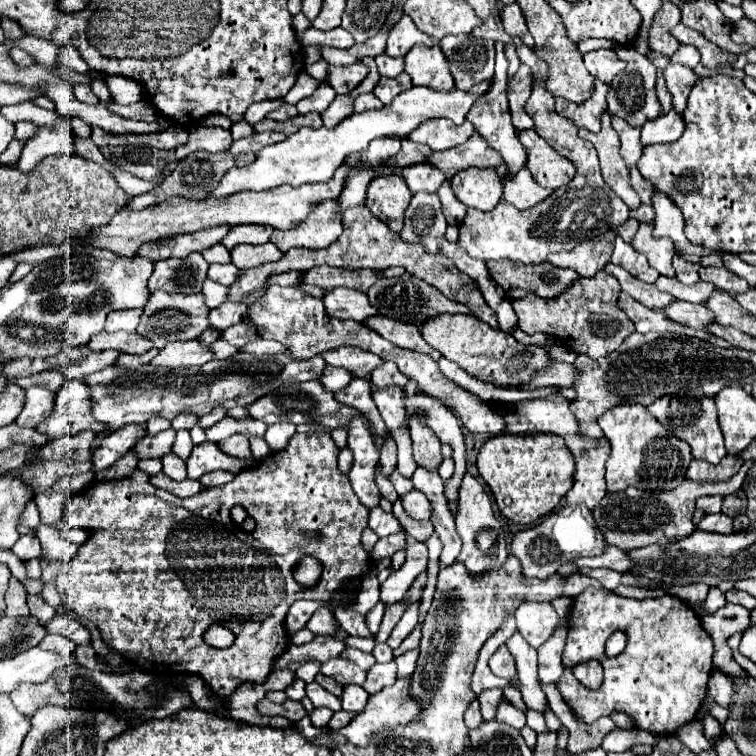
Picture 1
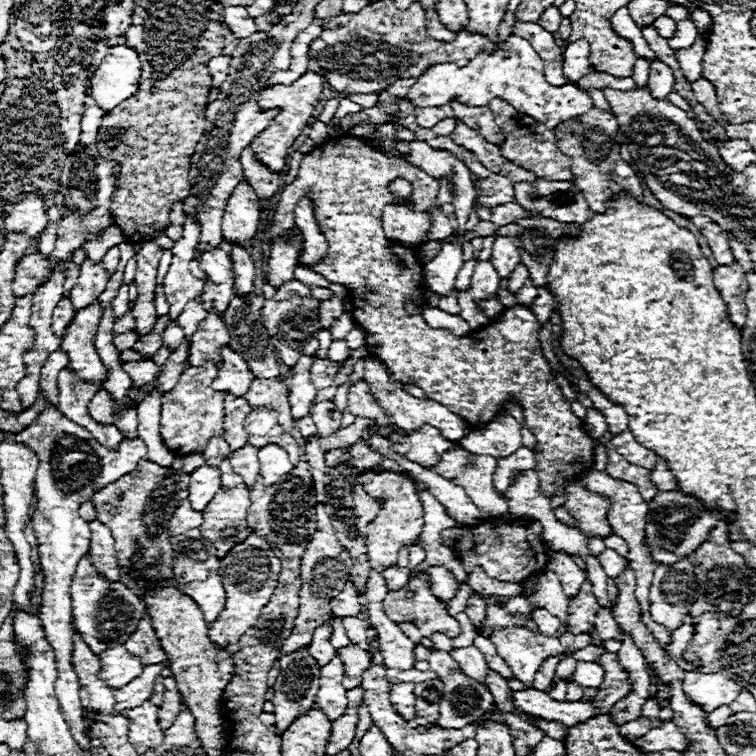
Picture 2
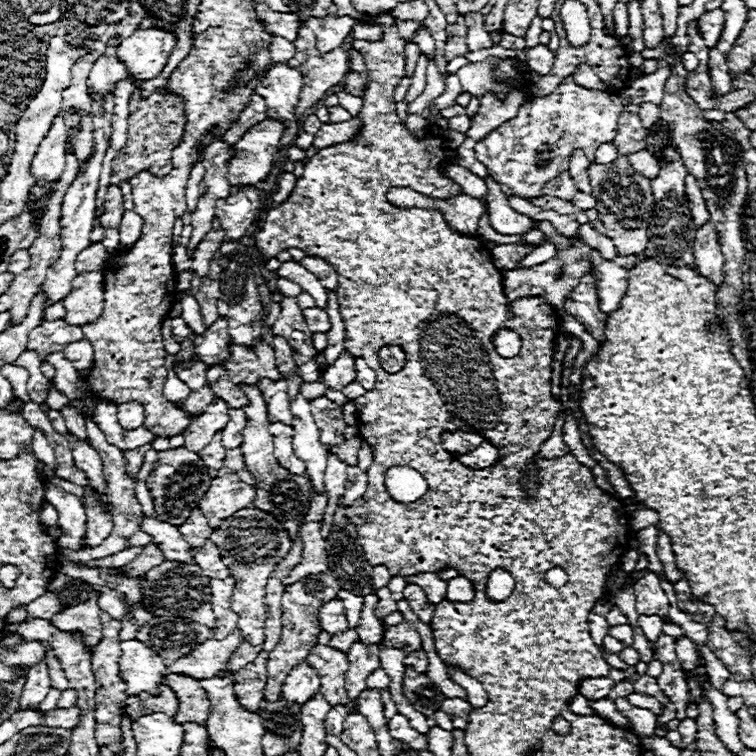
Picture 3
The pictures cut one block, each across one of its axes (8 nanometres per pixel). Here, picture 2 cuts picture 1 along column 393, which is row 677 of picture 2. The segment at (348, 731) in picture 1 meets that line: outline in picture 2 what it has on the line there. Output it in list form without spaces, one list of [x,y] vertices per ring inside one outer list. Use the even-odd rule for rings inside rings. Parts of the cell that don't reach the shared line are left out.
[[[686,672],[682,688],[684,694],[700,704],[706,712],[712,712],[722,704],[732,704],[742,692],[740,684],[720,672]]]

